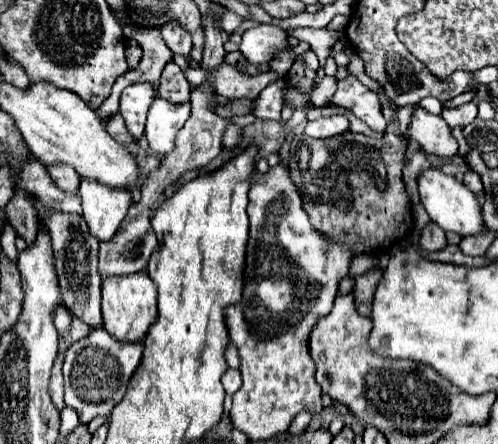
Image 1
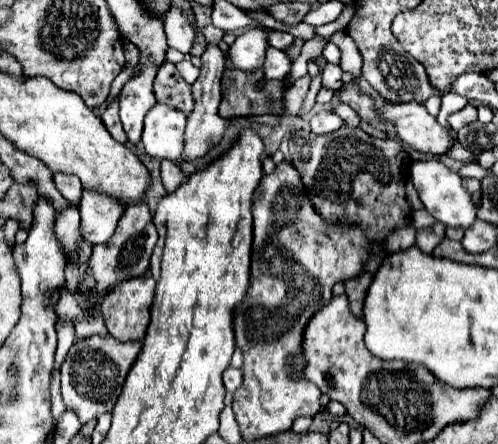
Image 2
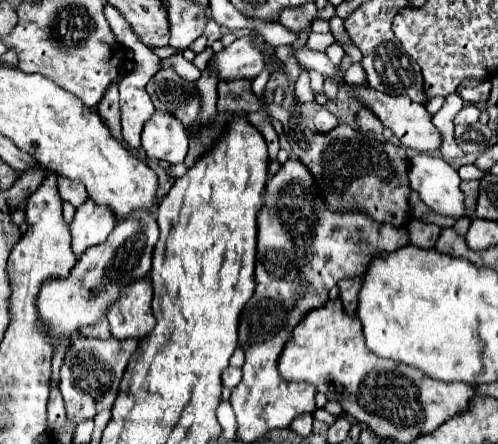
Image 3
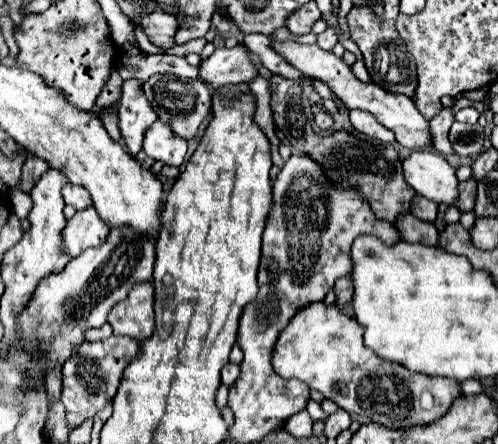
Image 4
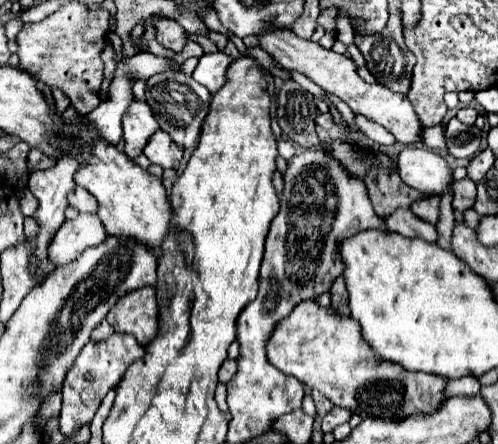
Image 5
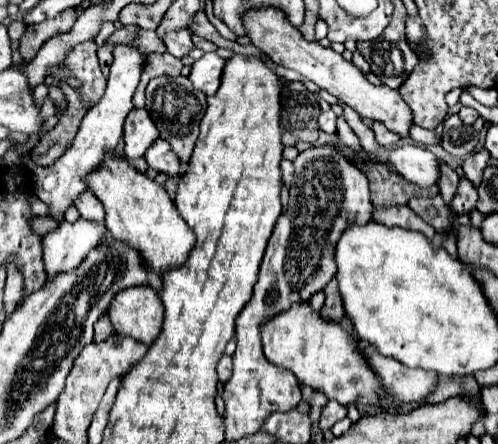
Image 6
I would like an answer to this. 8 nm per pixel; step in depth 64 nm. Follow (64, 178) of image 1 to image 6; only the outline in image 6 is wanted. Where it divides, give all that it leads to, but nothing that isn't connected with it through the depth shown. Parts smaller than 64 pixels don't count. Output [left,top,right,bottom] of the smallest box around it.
[72,192,104,222]

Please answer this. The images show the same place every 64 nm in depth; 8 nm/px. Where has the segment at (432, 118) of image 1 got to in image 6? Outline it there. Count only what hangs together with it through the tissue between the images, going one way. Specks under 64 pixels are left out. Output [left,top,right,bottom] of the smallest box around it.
[248,8,412,138]

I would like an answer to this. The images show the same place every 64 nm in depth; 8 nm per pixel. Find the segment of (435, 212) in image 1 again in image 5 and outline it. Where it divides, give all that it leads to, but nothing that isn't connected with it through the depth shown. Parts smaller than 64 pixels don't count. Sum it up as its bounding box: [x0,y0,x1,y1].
[396,146,452,196]

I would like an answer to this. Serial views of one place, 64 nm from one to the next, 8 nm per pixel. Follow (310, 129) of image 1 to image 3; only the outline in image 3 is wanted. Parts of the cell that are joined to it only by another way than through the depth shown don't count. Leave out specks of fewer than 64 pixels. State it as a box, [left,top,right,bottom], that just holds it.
[314,108,338,132]

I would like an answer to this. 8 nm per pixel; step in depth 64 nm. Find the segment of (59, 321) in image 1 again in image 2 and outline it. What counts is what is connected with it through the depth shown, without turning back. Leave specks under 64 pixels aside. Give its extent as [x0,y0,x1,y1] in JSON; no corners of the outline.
[56,318,74,368]

